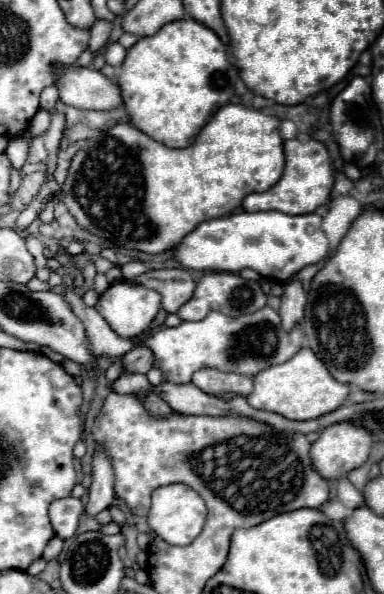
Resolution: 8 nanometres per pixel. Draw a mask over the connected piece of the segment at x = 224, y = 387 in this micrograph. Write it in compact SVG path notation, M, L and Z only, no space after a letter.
M202 369L200 373L194 373L192 383L202 389L208 395L224 395L234 393L240 397L248 397L252 391L252 379L250 377L236 377L234 373L216 373L214 369Z

